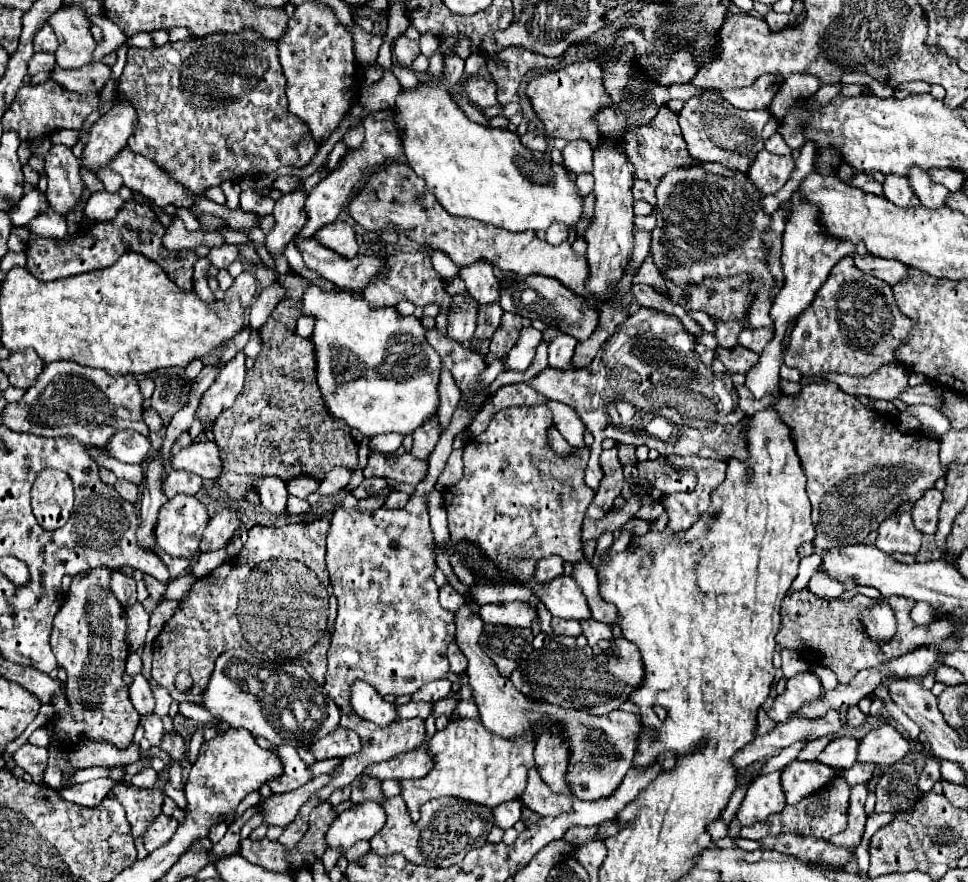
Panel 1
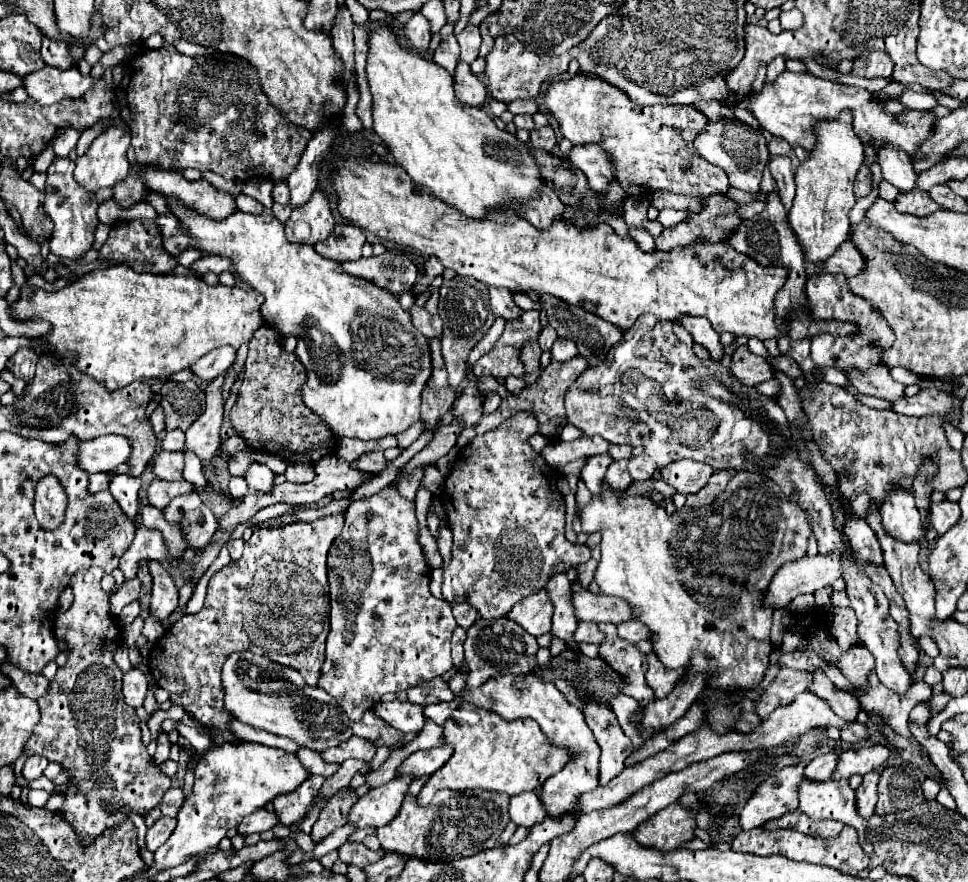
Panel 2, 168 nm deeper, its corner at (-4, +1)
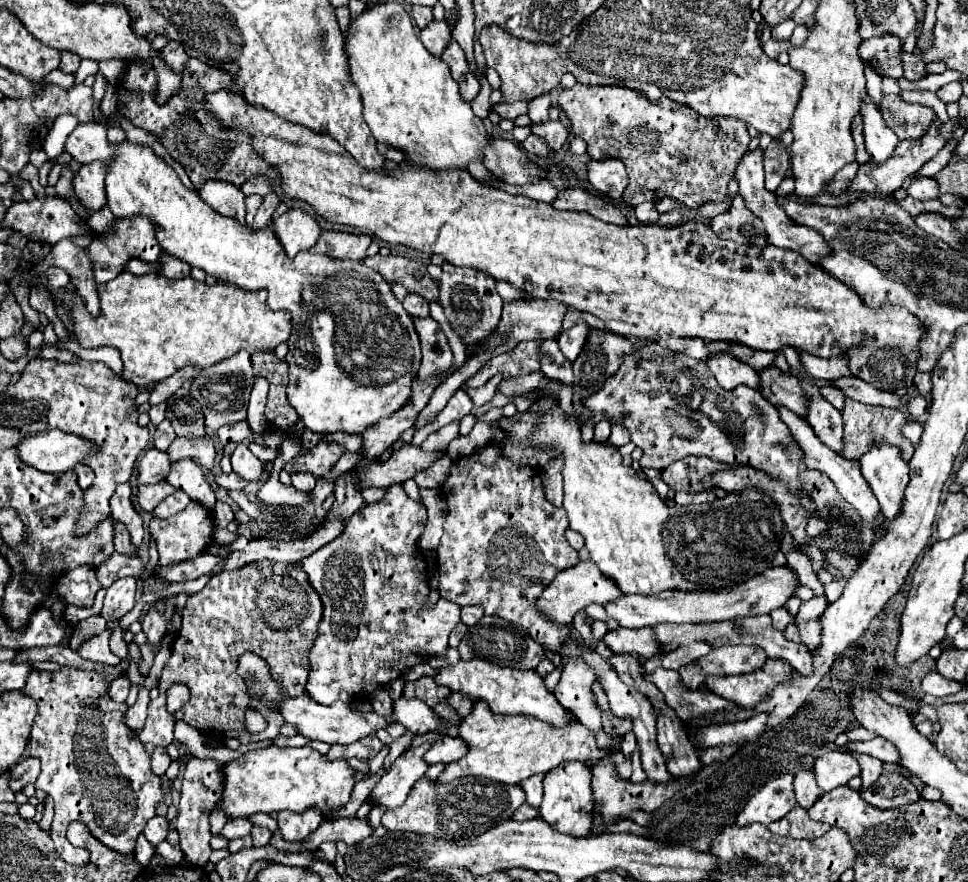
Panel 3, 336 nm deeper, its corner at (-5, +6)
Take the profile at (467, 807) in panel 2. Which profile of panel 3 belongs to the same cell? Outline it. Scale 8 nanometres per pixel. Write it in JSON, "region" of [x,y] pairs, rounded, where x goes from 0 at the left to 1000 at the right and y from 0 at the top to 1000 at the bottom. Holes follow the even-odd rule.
{"region":[[[437,881],[427,890],[420,908],[412,917],[398,920],[394,935],[404,944],[427,942],[458,954],[474,954],[493,949],[503,940],[526,931],[540,910],[540,897],[536,890],[520,890],[499,881],[474,881],[466,888],[449,888]]]}

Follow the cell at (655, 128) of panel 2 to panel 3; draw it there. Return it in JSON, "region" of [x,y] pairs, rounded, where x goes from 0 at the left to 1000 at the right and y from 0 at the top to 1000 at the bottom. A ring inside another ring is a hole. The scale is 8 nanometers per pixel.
{"region":[[[594,96],[592,101],[582,101],[577,108],[577,124],[586,130],[590,137],[590,149],[594,155],[600,155],[606,162],[606,173],[613,180],[623,178],[635,178],[642,180],[650,196],[650,210],[644,219],[644,228],[650,235],[656,235],[664,228],[681,228],[683,223],[695,223],[704,226],[704,230],[718,235],[730,228],[747,228],[751,223],[751,210],[757,201],[759,187],[763,185],[763,178],[774,167],[774,151],[772,142],[757,133],[726,133],[712,124],[710,119],[697,117],[689,110],[683,110],[681,115],[668,115],[664,105],[637,99],[637,96]],[[658,151],[673,151],[675,164],[673,169],[656,162]]]}

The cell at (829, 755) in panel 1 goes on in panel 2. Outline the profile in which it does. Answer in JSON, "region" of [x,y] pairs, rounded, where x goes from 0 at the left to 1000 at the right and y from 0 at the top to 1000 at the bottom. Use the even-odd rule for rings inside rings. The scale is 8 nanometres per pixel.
{"region":[[[855,853],[855,855],[849,855],[849,857],[841,859],[841,862],[831,871],[831,882],[833,882],[833,884],[841,884],[841,887],[857,884],[857,878],[862,875],[864,862],[866,862],[864,853]]]}

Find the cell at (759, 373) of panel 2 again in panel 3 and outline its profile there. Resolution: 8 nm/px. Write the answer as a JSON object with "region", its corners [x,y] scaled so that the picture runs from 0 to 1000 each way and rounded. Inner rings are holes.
{"region":[[[790,416],[784,421],[784,437],[788,448],[799,457],[799,459],[809,459],[817,464],[819,468],[825,468],[832,473],[834,468],[834,455],[830,450],[830,441],[823,427],[811,425],[803,416]]]}

